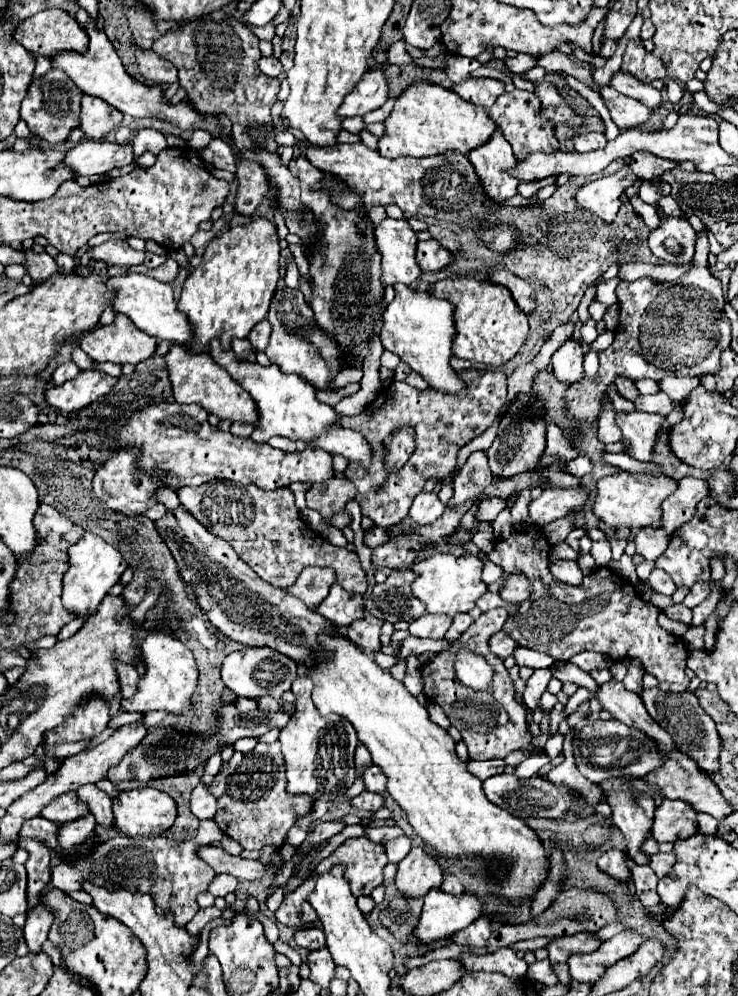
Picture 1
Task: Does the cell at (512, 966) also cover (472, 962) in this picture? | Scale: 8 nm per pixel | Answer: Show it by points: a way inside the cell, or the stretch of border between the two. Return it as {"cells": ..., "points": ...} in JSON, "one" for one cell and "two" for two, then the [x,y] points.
{"cells":"one","points":[[492,966]]}

